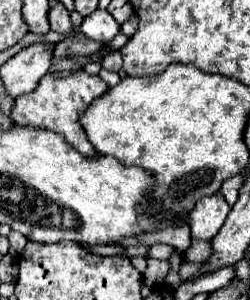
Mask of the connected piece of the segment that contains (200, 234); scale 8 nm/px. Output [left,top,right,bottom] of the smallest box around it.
[188,190,230,240]

